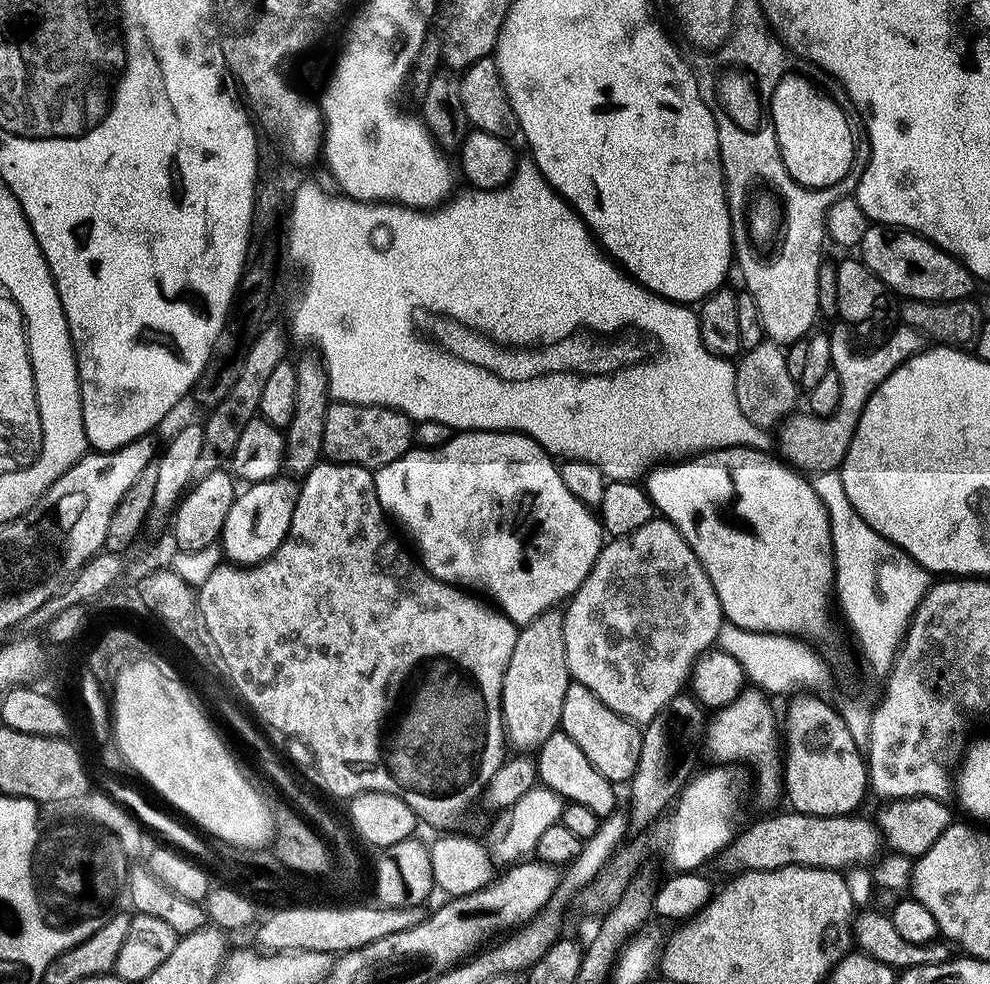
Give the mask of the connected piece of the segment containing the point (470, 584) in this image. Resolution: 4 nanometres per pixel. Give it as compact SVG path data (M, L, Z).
M464 430L453 435L440 447L413 447L412 451L402 454L402 458L375 469L374 475L378 502L397 525L400 523L412 535L413 542L420 547L419 555L422 557L422 563L427 572L442 582L455 584L465 590L476 590L472 588L480 587L482 591L489 592L497 600L495 603L498 605L499 611L511 618L513 624L517 626L526 625L534 618L541 616L542 613L571 600L573 594L582 586L582 582L586 582L601 548L606 543L606 533L599 515L589 505L574 498L574 494L570 494L570 490L566 490L566 482L562 482L557 461L542 445L534 442L523 432L470 432Z

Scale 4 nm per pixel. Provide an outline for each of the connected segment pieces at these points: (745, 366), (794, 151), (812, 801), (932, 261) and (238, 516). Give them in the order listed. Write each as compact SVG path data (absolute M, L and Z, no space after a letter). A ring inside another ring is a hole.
M761 342L758 346L747 349L734 364L734 398L738 398L738 410L742 410L742 414L754 422L754 426L765 430L775 429L798 408L798 380L790 374L790 370L786 370L784 354L785 349L781 345Z
M786 73L771 89L772 98L768 100L768 114L772 116L772 133L788 176L796 183L806 188L829 188L847 174L852 162L853 146L848 122L840 107L821 88L808 79Z
M804 690L788 704L784 788L791 811L807 816L850 816L870 792L868 762L861 745L854 742L843 715L823 700L823 695Z
M869 223L866 234L862 234L862 242L858 245L858 256L897 297L909 300L967 300L973 295L974 277L966 265L961 260L955 260L949 252L943 252L937 244L931 244L919 232L909 232L907 228L894 228L887 224Z
M284 474L272 480L247 485L237 495L234 506L230 506L230 514L226 514L224 529L220 531L219 543L222 545L223 555L237 566L261 564L263 560L273 556L288 536L297 491L297 481Z

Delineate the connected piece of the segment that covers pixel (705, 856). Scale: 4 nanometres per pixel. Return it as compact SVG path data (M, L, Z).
M734 764L708 767L712 768L697 771L684 785L667 813L668 822L662 826L666 856L678 872L700 870L710 858L719 857L732 841L736 811L750 800L754 788L753 777L745 767Z

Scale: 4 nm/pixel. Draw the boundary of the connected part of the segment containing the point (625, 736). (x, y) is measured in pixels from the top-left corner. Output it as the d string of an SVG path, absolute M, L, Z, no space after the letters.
M572 682L566 690L566 698L562 702L562 718L560 719L559 731L565 732L574 742L578 742L578 747L586 758L590 758L590 766L598 770L606 779L611 780L613 785L620 786L632 779L635 768L638 766L639 752L642 750L642 728L632 720L627 720L624 716L619 716L606 702L598 699L593 692L586 690L586 686Z

